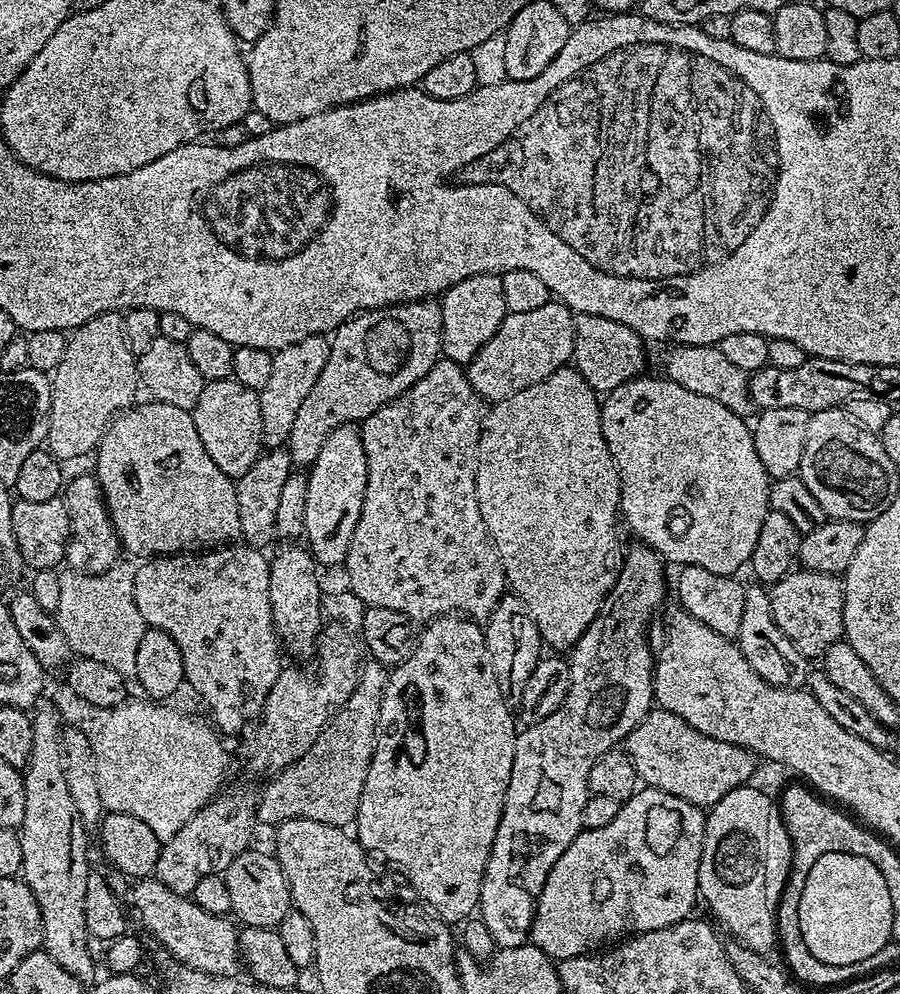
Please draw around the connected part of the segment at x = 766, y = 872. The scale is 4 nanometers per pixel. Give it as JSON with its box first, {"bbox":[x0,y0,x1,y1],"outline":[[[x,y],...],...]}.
{"bbox":[699,787,792,954],"outline":[[[752,787],[730,790],[707,809],[699,895],[735,939],[750,946],[750,950],[768,954],[778,944],[776,903],[788,881],[792,846],[777,801]]]}

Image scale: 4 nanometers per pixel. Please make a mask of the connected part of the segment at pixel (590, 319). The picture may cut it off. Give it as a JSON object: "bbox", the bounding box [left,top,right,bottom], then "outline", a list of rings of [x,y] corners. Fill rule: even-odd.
{"bbox":[572,316,645,394],"outline":[[[576,316],[576,348],[572,351],[574,367],[580,371],[582,378],[598,394],[612,392],[628,380],[634,380],[645,371],[645,341],[630,326],[614,322],[601,316]]]}

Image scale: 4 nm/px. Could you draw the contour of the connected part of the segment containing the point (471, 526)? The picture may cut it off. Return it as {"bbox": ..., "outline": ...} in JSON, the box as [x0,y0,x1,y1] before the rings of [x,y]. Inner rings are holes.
{"bbox":[347,359,506,622],"outline":[[[439,359],[410,390],[406,390],[396,400],[382,406],[374,414],[359,425],[362,446],[366,450],[366,498],[362,502],[362,514],[358,518],[358,526],[354,526],[354,538],[350,538],[348,547],[347,587],[367,607],[386,607],[389,610],[400,611],[412,622],[431,622],[438,614],[455,610],[477,622],[487,621],[497,602],[506,594],[504,568],[500,564],[500,556],[496,553],[496,546],[492,543],[490,534],[486,530],[486,522],[482,518],[482,510],[478,510],[478,494],[476,493],[476,451],[482,434],[482,422],[486,411],[485,401],[470,386],[468,373],[461,365],[452,360]]]}

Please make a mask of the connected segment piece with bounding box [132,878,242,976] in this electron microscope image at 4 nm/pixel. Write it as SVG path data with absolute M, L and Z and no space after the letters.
M140 878L133 884L136 885L132 888L132 904L136 907L141 922L148 927L149 932L164 946L165 950L172 955L173 961L190 966L194 970L202 970L211 976L236 976L241 971L242 961L238 928L228 916L206 914L206 910L202 910L202 906L195 904L188 896L170 890L158 879Z

